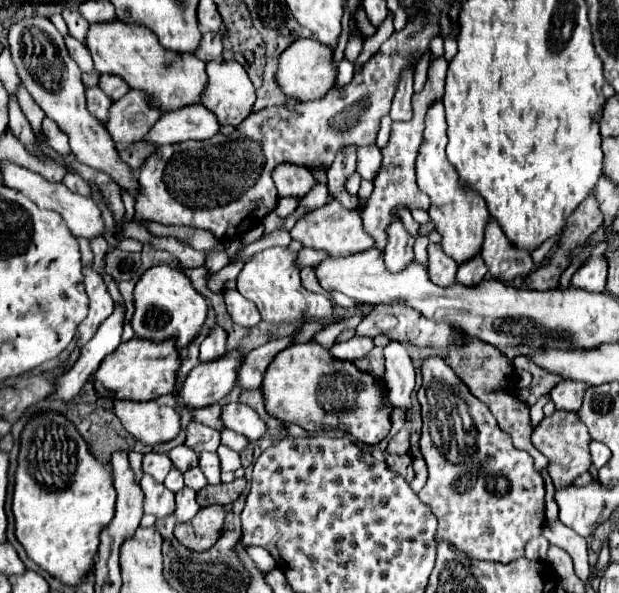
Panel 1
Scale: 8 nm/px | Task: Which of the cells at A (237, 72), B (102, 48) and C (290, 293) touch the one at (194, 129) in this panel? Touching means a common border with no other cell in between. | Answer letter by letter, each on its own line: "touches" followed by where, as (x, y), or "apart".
A: touches (211, 112)
B: touches (181, 107)
C: apart

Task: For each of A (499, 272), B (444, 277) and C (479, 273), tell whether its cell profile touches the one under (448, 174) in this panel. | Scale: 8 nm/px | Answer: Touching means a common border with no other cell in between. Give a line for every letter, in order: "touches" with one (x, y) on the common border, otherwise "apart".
A: touches (483, 234)
B: touches (448, 254)
C: touches (470, 258)

